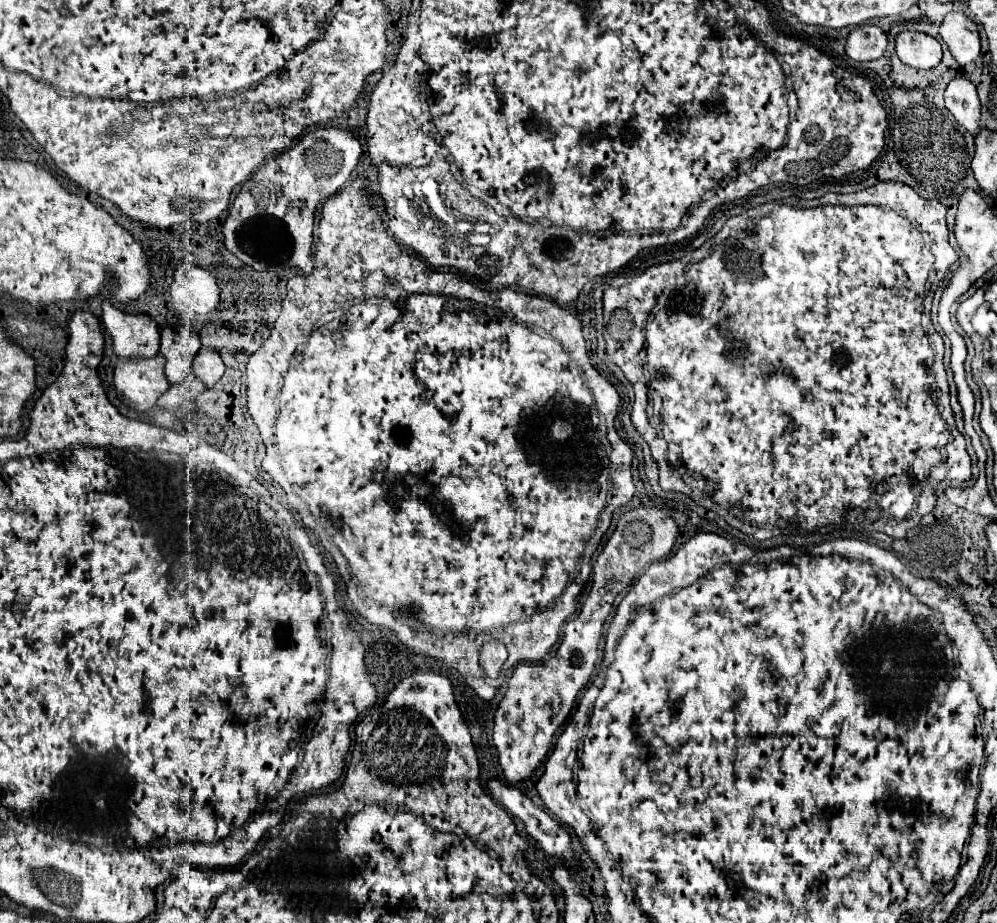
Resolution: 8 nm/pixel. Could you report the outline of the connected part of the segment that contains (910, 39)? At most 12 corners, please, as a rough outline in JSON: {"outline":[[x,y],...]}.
{"outline":[[912,30],[896,36],[896,54],[920,70],[942,60],[940,42]]}

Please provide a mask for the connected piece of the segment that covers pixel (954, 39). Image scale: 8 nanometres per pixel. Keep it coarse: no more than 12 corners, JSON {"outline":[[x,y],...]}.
{"outline":[[948,12],[940,38],[960,66],[980,54],[978,26]]}

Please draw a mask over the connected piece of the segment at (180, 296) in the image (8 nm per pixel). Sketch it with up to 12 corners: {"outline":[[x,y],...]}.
{"outline":[[196,262],[176,264],[170,302],[184,322],[218,306],[216,278]]}

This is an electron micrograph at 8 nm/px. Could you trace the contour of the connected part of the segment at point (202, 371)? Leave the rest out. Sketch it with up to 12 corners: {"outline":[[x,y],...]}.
{"outline":[[202,346],[194,372],[208,388],[222,378],[226,366],[218,350]]}

